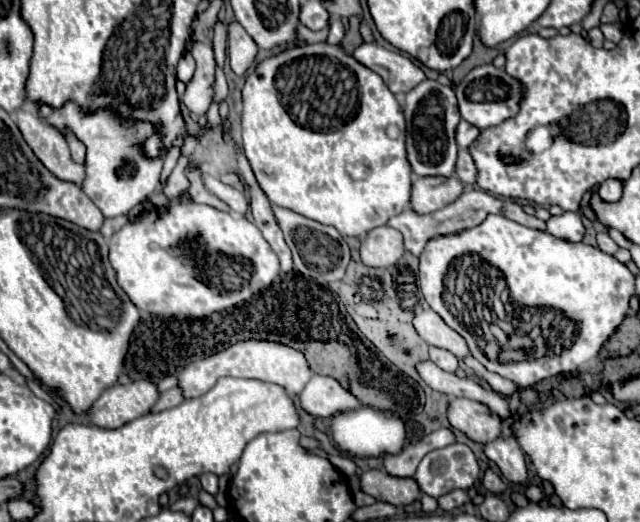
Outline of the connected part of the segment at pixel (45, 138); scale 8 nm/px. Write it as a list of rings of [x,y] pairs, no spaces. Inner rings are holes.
[[[20,109],[18,111],[18,127],[20,127],[22,137],[26,139],[26,143],[34,151],[34,155],[42,157],[42,163],[56,163],[56,177],[60,177],[60,179],[70,179],[72,177],[72,181],[76,185],[82,183],[82,179],[84,179],[84,167],[70,157],[70,149],[68,149],[66,139],[58,131],[54,131],[54,127],[42,123],[42,119],[32,109]]]

